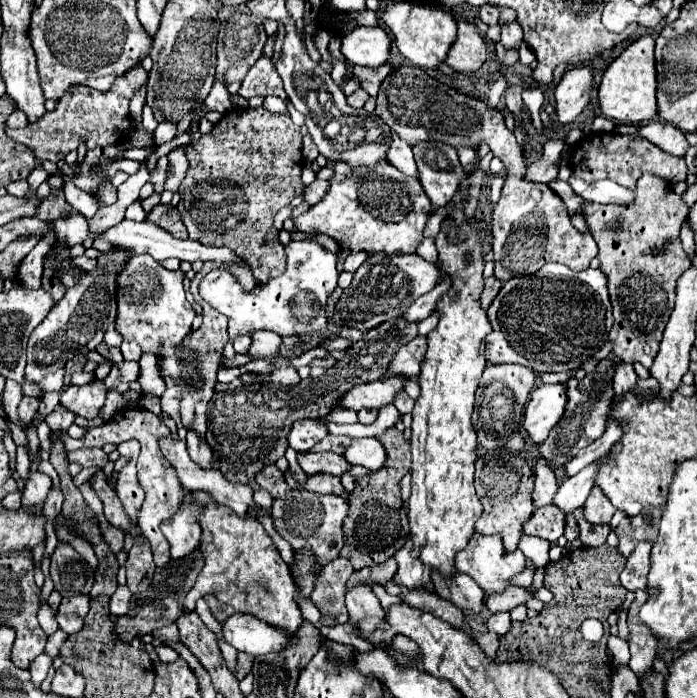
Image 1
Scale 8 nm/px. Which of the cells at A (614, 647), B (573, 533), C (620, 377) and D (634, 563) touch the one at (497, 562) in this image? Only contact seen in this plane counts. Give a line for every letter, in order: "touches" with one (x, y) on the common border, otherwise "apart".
A: apart
B: apart
C: apart
D: apart

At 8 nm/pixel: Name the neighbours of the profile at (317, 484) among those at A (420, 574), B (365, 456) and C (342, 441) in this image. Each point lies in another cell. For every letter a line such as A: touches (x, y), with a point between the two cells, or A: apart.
A: apart
B: apart
C: apart

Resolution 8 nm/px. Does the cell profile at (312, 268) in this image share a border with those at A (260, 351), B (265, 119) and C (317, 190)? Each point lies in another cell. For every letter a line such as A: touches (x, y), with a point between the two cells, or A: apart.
A: touches (268, 330)
B: touches (282, 272)
C: apart

